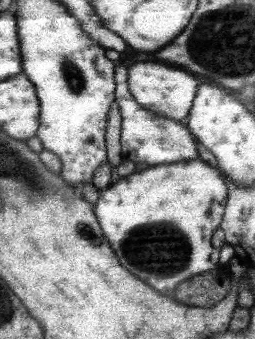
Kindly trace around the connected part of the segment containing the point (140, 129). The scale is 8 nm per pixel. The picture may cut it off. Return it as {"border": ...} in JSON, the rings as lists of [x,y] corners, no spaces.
{"border":[[[116,66],[116,103],[122,115],[121,158],[136,163],[146,162],[152,167],[199,158],[195,137],[184,122],[161,117],[136,102],[130,90],[129,73],[130,69],[126,66]]]}

